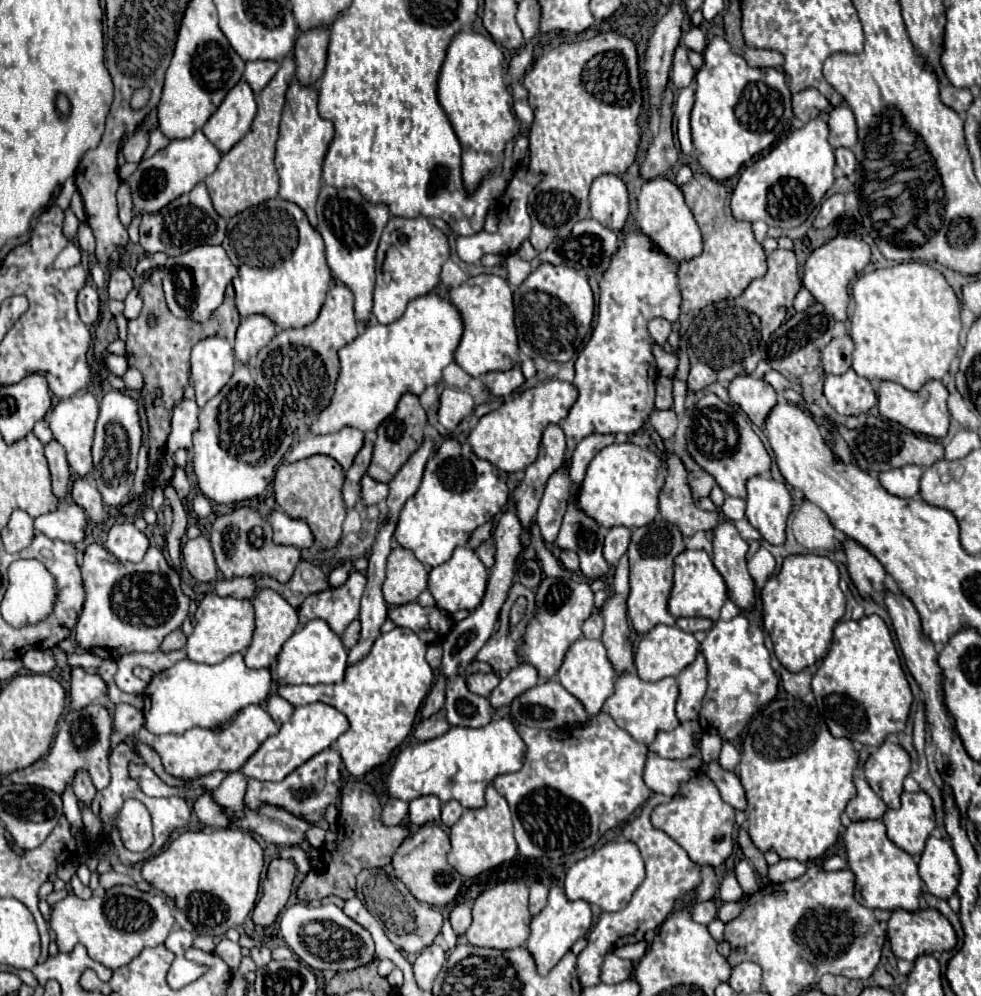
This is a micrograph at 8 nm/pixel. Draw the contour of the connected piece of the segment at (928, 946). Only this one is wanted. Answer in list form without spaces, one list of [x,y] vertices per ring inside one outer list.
[[[926,908],[914,914],[906,910],[892,912],[892,918],[888,920],[888,938],[890,938],[892,952],[896,954],[896,958],[904,958],[908,962],[914,962],[918,956],[934,954],[934,952],[940,954],[956,946],[956,932],[952,924],[934,908]]]

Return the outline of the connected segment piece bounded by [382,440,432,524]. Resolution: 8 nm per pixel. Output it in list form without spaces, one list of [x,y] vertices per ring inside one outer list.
[[[424,440],[424,444],[410,456],[410,460],[400,468],[400,472],[392,478],[388,484],[390,492],[386,498],[386,514],[382,516],[384,522],[396,522],[402,506],[410,496],[416,494],[420,482],[422,482],[422,472],[426,466],[426,460],[432,452],[432,442]]]

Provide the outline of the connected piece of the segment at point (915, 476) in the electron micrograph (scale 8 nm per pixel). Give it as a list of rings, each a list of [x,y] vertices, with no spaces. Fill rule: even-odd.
[[[902,466],[888,472],[882,472],[878,476],[880,484],[894,496],[900,498],[914,498],[918,494],[922,468],[920,466]]]

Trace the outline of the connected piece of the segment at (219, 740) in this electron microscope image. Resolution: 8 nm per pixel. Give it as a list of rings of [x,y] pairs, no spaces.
[[[246,706],[244,710],[240,710],[240,714],[236,714],[236,718],[232,718],[232,722],[228,726],[216,728],[216,730],[200,730],[200,728],[192,728],[182,736],[156,736],[150,734],[144,726],[138,732],[140,742],[148,744],[152,750],[156,750],[162,758],[164,770],[176,778],[182,780],[194,780],[200,776],[206,776],[214,770],[222,770],[222,772],[236,772],[240,770],[246,760],[260,748],[260,744],[278,732],[278,726],[274,724],[274,720],[270,718],[270,714],[258,706]]]

